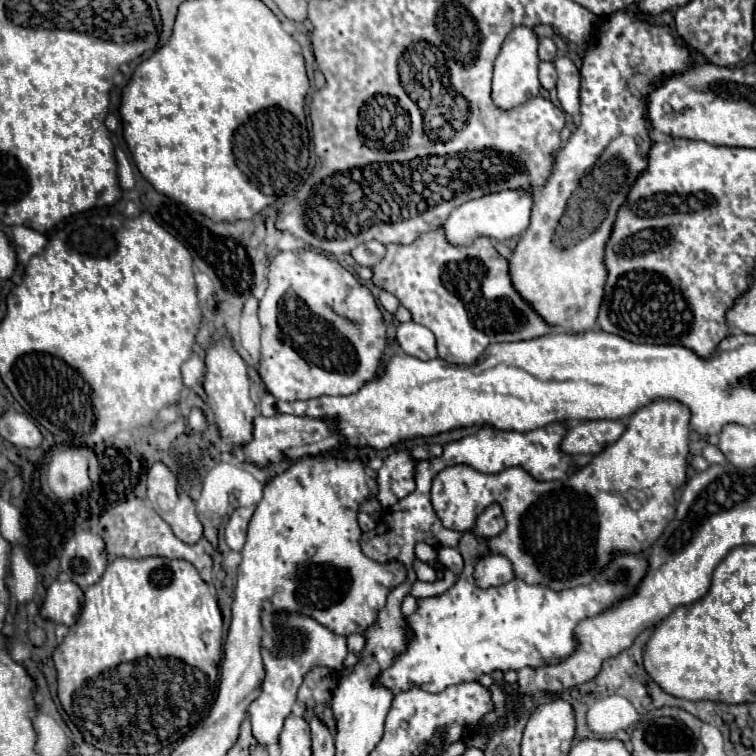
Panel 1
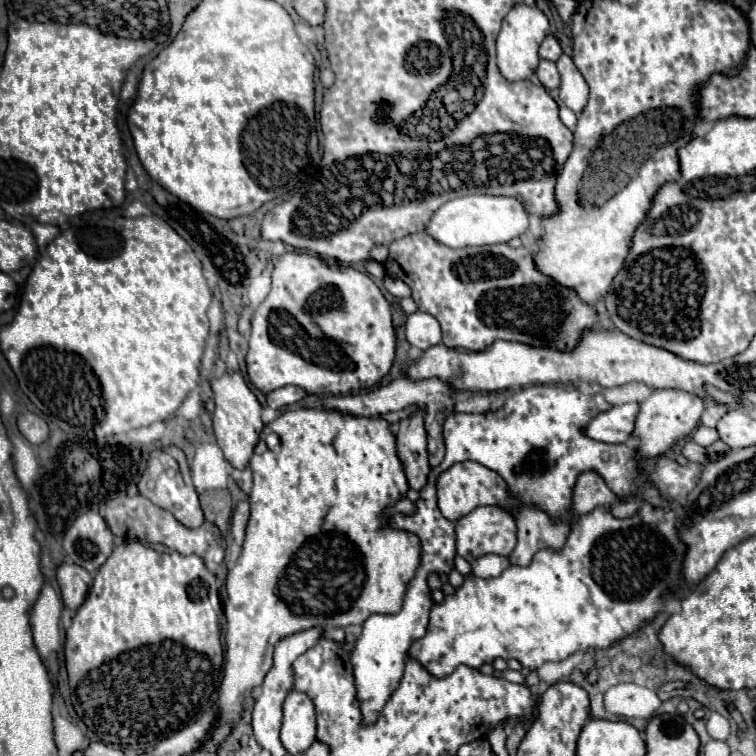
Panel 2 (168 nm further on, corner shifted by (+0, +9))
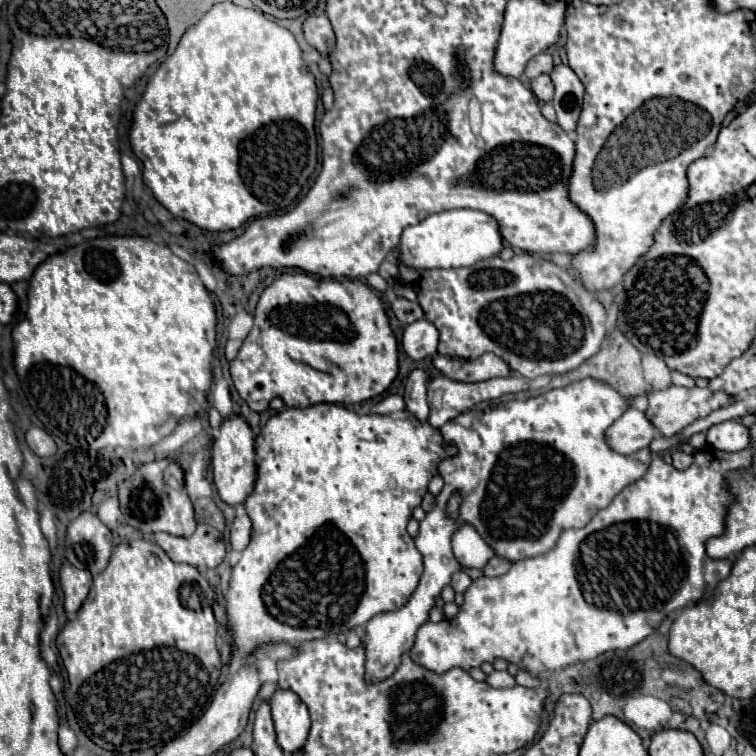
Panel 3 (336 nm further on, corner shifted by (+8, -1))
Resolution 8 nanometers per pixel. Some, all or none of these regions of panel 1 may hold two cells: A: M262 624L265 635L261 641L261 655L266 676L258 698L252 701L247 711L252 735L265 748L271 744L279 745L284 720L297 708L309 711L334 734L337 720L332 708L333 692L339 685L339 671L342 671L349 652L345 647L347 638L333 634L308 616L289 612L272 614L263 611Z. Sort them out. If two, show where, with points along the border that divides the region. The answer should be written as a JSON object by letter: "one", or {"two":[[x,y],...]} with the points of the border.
{"A":{"two":[[338,671],[326,665],[312,667],[303,676],[296,692],[296,708]]}}

